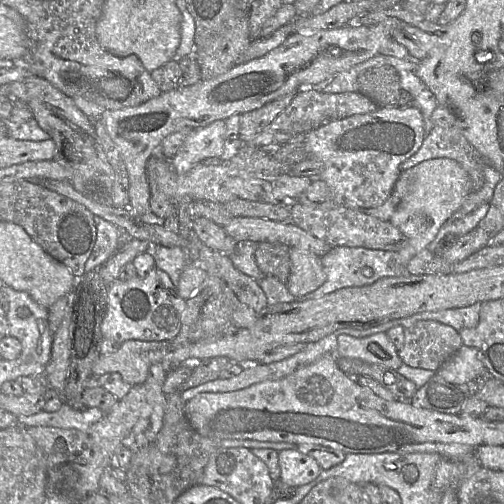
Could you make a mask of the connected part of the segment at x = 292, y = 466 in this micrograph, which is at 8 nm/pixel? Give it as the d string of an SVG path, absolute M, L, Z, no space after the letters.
M294 449L278 451L280 480L288 486L299 487L315 480L322 468L310 455Z

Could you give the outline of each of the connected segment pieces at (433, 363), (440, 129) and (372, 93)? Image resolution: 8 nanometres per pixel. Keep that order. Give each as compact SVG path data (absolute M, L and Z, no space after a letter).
M420 320L404 327L404 345L398 354L405 365L437 371L461 346L461 336L453 327Z
M434 125L426 133L419 150L401 164L401 172L428 159L442 157L455 160L469 174L472 191L483 186L483 167L489 162L471 145L457 125Z
M388 62L365 68L358 72L359 92L378 106L413 106L413 97L403 88L401 78Z

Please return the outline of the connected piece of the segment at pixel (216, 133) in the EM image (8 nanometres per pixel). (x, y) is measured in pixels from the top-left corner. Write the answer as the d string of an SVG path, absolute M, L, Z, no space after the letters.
M222 119L190 130L183 145L170 160L176 173L184 174L205 159L225 156L228 143L224 133L225 121Z

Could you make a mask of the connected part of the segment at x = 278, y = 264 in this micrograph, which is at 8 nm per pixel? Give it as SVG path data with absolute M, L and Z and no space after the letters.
M260 242L255 260L264 276L273 276L286 283L290 276L290 247L278 242Z

